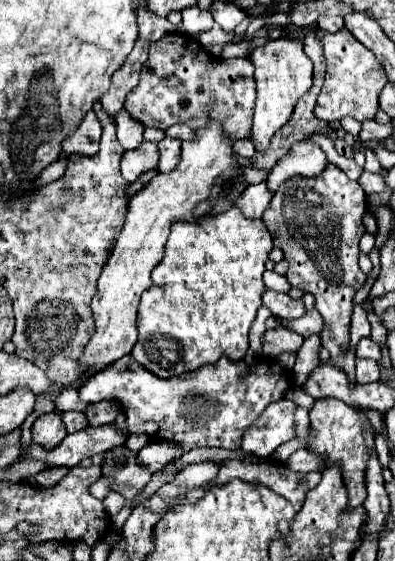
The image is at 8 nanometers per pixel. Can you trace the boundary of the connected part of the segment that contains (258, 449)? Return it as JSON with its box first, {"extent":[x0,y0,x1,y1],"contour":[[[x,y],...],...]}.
{"extent":[241,399,297,457],"contour":[[[289,399],[271,403],[261,417],[243,435],[241,449],[257,457],[271,457],[271,453],[285,441],[295,437],[295,409],[297,405]]]}

